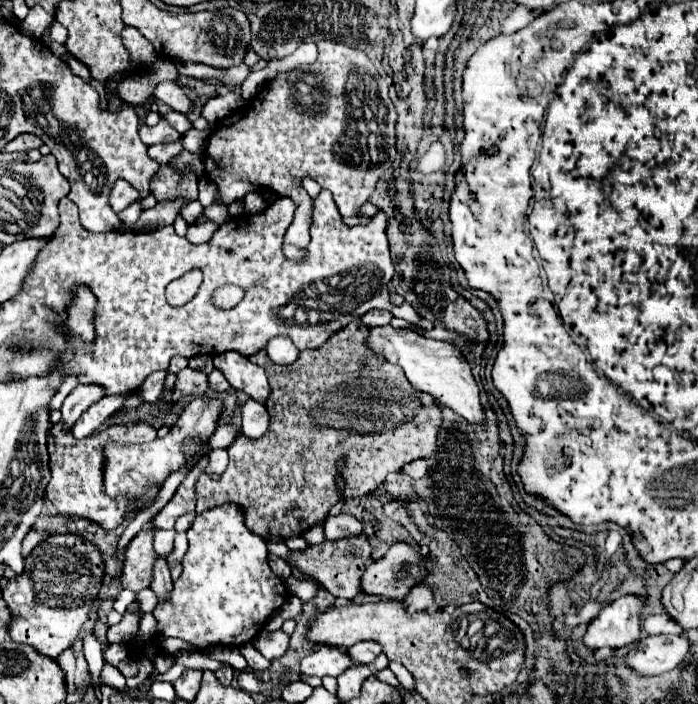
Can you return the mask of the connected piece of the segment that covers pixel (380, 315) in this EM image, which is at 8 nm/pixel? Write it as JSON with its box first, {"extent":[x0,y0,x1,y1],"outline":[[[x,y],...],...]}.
{"extent":[362,311,392,327],"outline":[[[368,311],[366,315],[362,315],[362,321],[366,327],[378,327],[378,325],[388,325],[392,319],[392,315],[388,311]]]}

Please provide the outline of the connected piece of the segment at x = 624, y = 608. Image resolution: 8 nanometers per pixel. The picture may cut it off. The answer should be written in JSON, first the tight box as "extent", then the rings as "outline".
{"extent":[584,595,644,649],"outline":[[[624,595],[612,601],[602,613],[590,621],[584,645],[590,649],[612,647],[620,649],[638,639],[640,633],[640,611],[644,609],[644,599],[634,595]]]}

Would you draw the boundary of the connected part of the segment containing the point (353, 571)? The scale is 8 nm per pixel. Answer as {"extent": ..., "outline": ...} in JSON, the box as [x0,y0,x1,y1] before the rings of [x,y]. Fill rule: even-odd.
{"extent":[284,535,370,599],"outline":[[[366,535],[340,539],[334,543],[326,541],[320,545],[306,547],[304,551],[292,551],[292,553],[288,553],[288,557],[284,557],[284,561],[290,567],[296,567],[300,573],[304,573],[308,579],[316,581],[326,591],[330,591],[334,597],[354,599],[358,593],[362,593],[360,577],[364,573],[366,561],[370,561],[370,545],[368,545]]]}

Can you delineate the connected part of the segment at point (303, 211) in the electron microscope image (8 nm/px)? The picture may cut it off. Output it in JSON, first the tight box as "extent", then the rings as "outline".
{"extent":[204,41,396,248],"outline":[[[320,41],[318,43],[318,59],[314,61],[314,65],[304,65],[308,67],[308,73],[300,73],[300,71],[292,71],[292,73],[286,73],[286,75],[278,75],[274,79],[270,79],[268,85],[264,85],[256,97],[250,101],[248,107],[244,109],[238,109],[234,111],[232,115],[224,117],[222,121],[216,123],[216,131],[212,131],[212,135],[208,137],[208,145],[206,145],[206,151],[204,151],[204,167],[206,167],[206,175],[208,179],[216,185],[216,197],[214,197],[214,203],[224,203],[224,205],[230,205],[238,199],[244,199],[250,191],[258,191],[260,187],[268,187],[272,189],[274,193],[282,195],[282,197],[292,197],[296,201],[297,208],[295,211],[294,219],[291,225],[288,227],[283,242],[284,244],[290,244],[297,248],[305,248],[310,242],[309,227],[311,224],[312,214],[312,198],[302,189],[302,179],[304,177],[310,177],[314,181],[320,183],[320,187],[324,189],[330,189],[332,195],[334,195],[334,201],[336,201],[336,207],[340,211],[342,217],[354,217],[360,207],[368,201],[368,197],[374,193],[374,187],[380,179],[380,175],[388,169],[388,165],[392,165],[392,159],[396,157],[396,137],[394,137],[394,131],[396,131],[396,111],[392,107],[392,101],[388,97],[388,85],[386,81],[378,75],[376,67],[372,65],[372,61],[364,55],[364,51],[360,49],[354,49],[354,47],[348,47],[344,43],[334,43],[334,41]]]}

